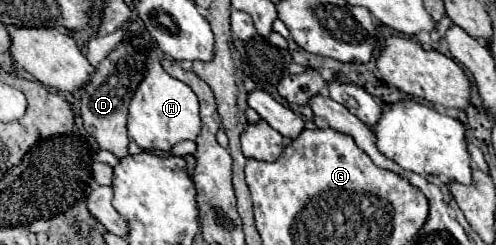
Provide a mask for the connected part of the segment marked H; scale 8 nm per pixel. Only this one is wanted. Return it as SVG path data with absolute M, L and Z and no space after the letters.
M153 46L147 48L143 80L139 82L129 104L129 122L127 122L129 140L137 142L147 152L151 148L171 150L175 144L183 140L195 141L201 126L199 102L195 92L185 82L179 82L161 68L161 56L163 54L159 48Z

